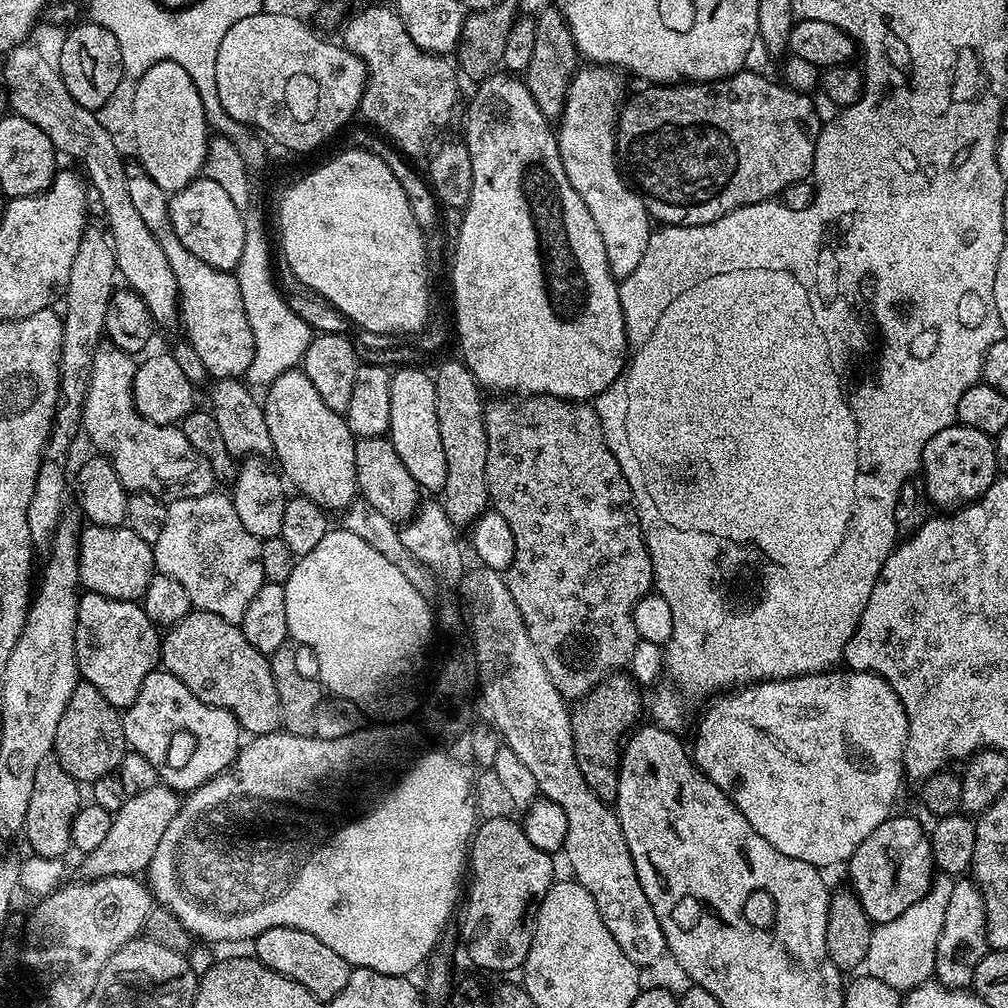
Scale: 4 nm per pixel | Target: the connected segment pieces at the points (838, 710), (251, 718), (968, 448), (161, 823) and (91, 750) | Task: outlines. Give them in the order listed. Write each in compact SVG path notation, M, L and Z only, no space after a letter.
M829 670L827 672L812 672L809 676L791 676L788 680L762 680L747 686L737 687L723 694L717 695L711 701L712 705L704 712L700 720L700 729L696 732L696 752L694 748L694 763L705 776L709 776L718 787L742 810L746 822L770 842L782 854L790 858L798 858L802 862L810 862L821 870L827 870L831 864L843 865L852 859L854 850L882 826L888 817L893 815L896 795L900 792L900 779L905 779L904 747L908 737L908 719L904 713L902 702L898 694L888 683L872 672L854 672L843 670Z
M193 610L182 622L173 624L163 633L160 642L160 664L163 671L169 672L188 687L202 702L215 708L225 708L234 714L241 729L252 736L265 736L281 727L278 686L274 686L274 674L268 665L269 657L260 652L250 642L239 624L226 622L218 614Z
M951 424L946 430L938 430L934 438L926 442L920 468L924 472L923 495L940 507L937 509L955 510L986 494L989 486L998 479L995 439L965 424Z
M157 782L150 790L142 790L142 794L129 796L116 813L106 838L94 850L83 857L84 880L97 880L107 876L136 876L148 867L154 850L158 850L158 842L162 842L162 834L166 834L166 826L179 815L182 800L176 789L163 782Z
M78 682L62 718L58 721L58 734L54 734L54 760L62 767L63 775L73 776L77 782L91 782L111 776L119 769L124 753L129 751L124 736L124 721L121 713L92 684Z

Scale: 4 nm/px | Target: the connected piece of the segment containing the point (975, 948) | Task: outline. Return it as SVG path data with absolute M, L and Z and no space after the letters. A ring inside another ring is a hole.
M957 879L954 894L950 894L950 903L946 906L946 922L942 922L942 934L938 938L935 979L945 988L967 989L978 962L982 962L988 951L990 945L982 894L971 879Z

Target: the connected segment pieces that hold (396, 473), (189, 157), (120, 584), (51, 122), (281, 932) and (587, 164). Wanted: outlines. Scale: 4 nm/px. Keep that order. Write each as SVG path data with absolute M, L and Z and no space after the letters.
M387 435L357 439L354 450L354 466L356 467L356 486L363 503L374 506L378 514L390 518L397 526L412 519L422 503L422 490L410 478L410 470L398 458L398 450L394 450L391 439Z
M169 60L153 61L150 70L137 79L133 132L139 163L164 192L171 194L184 189L201 175L208 153L210 126L200 91L178 63Z
M97 524L80 533L80 583L87 591L97 592L115 600L139 601L154 575L156 557L153 545L142 542L134 530L126 526L103 528Z
M22 43L7 53L4 60L6 94L13 113L26 118L46 133L57 153L83 157L90 144L91 132L98 124L95 113L74 102L59 69L47 63L35 45Z
M274 926L270 930L262 930L262 934L254 937L256 944L255 959L269 968L310 990L319 1000L331 1002L346 986L346 978L350 978L353 965L347 964L342 954L334 954L326 942L318 942L314 934L306 930L298 930L290 926Z
M607 66L584 67L577 71L570 82L564 114L558 121L560 157L562 166L566 170L566 178L570 178L570 186L574 186L574 190L578 190L578 198L582 198L582 202L586 202L586 206L590 210L590 218L594 218L594 226L598 226L598 234L602 236L602 246L606 248L606 262L610 266L613 276L623 278L637 268L638 262L642 262L642 254L646 254L646 242L650 242L654 228L650 223L645 197L639 191L633 190L629 181L627 179L624 181L620 177L619 170L616 169L616 160L618 164L616 128L618 109L626 100L626 95L624 96L625 77L617 69Z

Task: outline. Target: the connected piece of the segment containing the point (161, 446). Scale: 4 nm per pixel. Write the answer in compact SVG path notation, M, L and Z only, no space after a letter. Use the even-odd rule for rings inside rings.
M107 338L101 339L100 344L92 351L92 374L88 378L88 393L84 396L82 409L83 431L92 432L93 442L101 444L109 452L107 455L110 457L112 469L129 493L149 492L161 498L179 498L201 496L213 491L217 479L210 470L210 462L206 462L206 458L202 458L202 454L198 454L198 450L190 446L183 430L175 424L150 422L136 411L136 406L132 403L132 379L136 366L133 353L122 351Z

